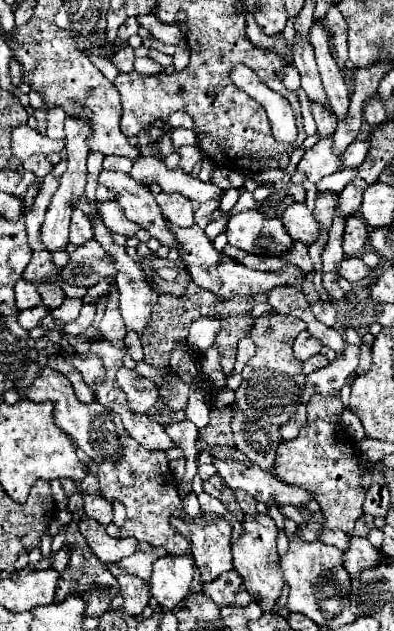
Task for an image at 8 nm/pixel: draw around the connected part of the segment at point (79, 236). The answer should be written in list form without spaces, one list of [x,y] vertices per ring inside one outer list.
[[[73,208],[73,218],[71,218],[71,228],[69,228],[69,242],[75,246],[81,246],[83,242],[93,238],[93,228],[91,220],[83,214],[83,210]]]

